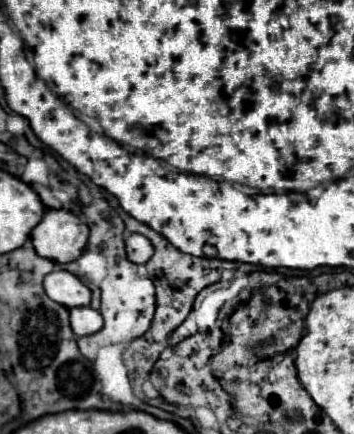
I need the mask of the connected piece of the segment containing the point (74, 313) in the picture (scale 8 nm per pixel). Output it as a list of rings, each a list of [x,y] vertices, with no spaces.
[[[74,307],[70,309],[70,325],[74,335],[84,337],[100,331],[104,321],[102,321],[102,315],[92,307]]]

